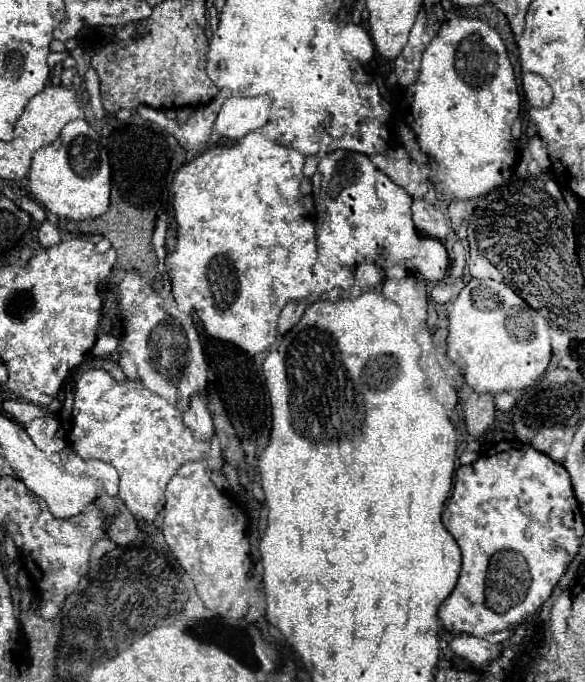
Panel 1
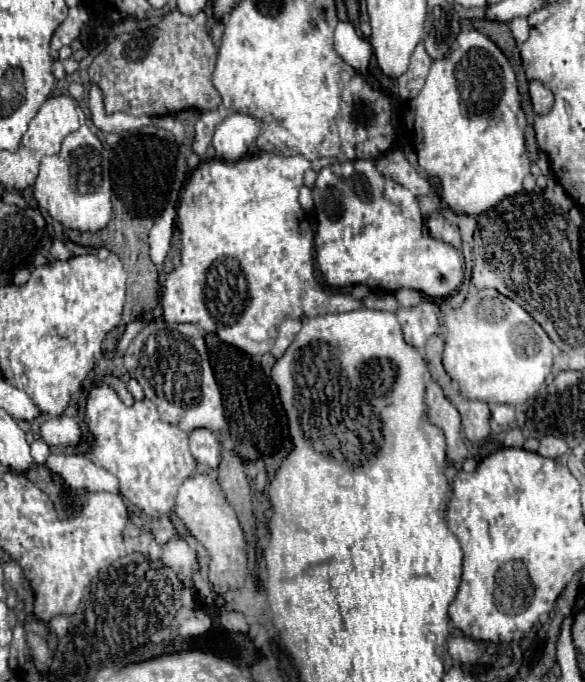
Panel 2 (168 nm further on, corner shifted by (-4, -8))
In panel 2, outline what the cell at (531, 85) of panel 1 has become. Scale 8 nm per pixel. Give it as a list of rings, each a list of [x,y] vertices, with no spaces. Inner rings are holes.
[[[530,82],[530,98],[536,114],[548,114],[554,104],[552,92],[544,88],[540,82]]]

